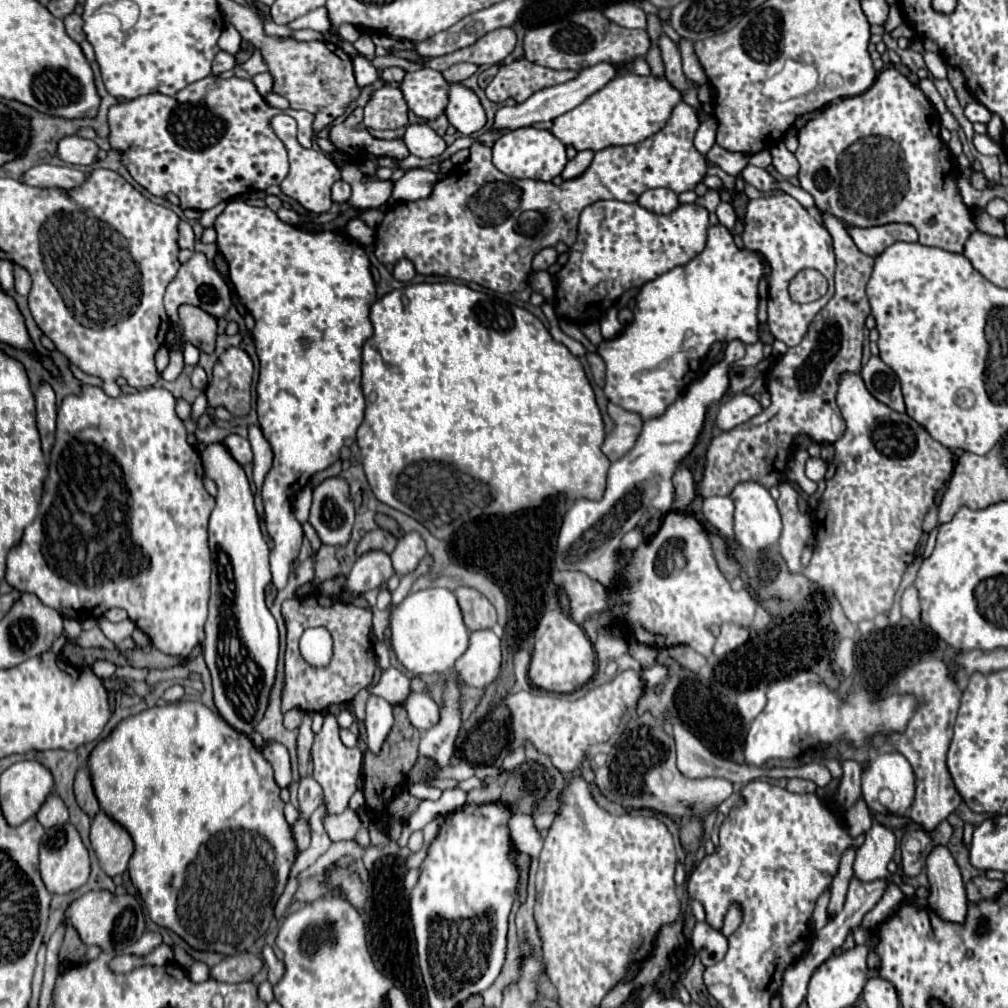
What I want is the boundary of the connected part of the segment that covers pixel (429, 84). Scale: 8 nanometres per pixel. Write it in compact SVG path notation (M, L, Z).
M416 70L416 72L406 72L400 90L404 94L410 112L430 122L444 114L448 88L450 86L442 82L436 70Z

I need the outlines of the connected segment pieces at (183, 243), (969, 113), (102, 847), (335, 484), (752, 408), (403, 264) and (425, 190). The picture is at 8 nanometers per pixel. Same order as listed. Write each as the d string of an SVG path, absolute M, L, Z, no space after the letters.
M180 222L180 238L178 238L178 244L180 244L180 248L190 248L190 250L194 250L194 230L192 230L192 226L188 224L188 222Z
M970 102L970 104L966 104L966 108L964 108L964 114L966 114L966 118L970 120L970 122L982 122L982 124L986 124L988 120L990 120L990 112L980 104L980 102Z
M102 810L92 818L90 842L100 866L108 876L116 876L126 870L128 860L134 852L132 838L124 826L120 826Z
M332 476L314 488L310 524L324 544L346 544L355 516L350 486L344 478Z
M740 392L738 396L732 396L728 402L720 404L720 412L716 416L716 424L722 430L732 430L740 424L744 424L746 420L758 416L762 412L760 402L754 396L748 396L744 392Z
M400 260L400 262L394 266L394 278L396 278L398 282L410 282L414 276L416 276L416 270L414 270L412 262Z
M414 168L408 170L396 184L390 196L390 202L414 202L414 200L422 200L428 198L432 194L434 184L438 182L434 172L422 170L422 168Z

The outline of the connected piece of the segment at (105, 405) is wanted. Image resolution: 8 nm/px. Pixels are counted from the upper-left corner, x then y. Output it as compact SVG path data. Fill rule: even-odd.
M82 386L80 394L70 394L58 408L58 430L56 442L50 454L50 472L44 482L44 496L36 520L24 530L18 548L8 552L6 580L12 588L30 592L42 600L42 604L58 610L66 618L100 618L110 608L124 608L128 618L146 632L152 644L170 656L188 656L192 648L204 640L204 622L208 616L208 594L210 594L210 568L212 558L208 550L208 516L214 508L214 498L202 486L202 460L200 454L186 442L186 428L174 412L176 398L164 388L146 388L136 394L122 394L110 398L98 386Z

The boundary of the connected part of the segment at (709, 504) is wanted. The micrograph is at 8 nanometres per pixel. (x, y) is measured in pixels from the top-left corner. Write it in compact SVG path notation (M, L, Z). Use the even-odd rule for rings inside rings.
M712 496L704 500L704 516L712 526L720 530L720 534L728 538L734 538L732 512L734 512L734 502L730 500L730 496Z

